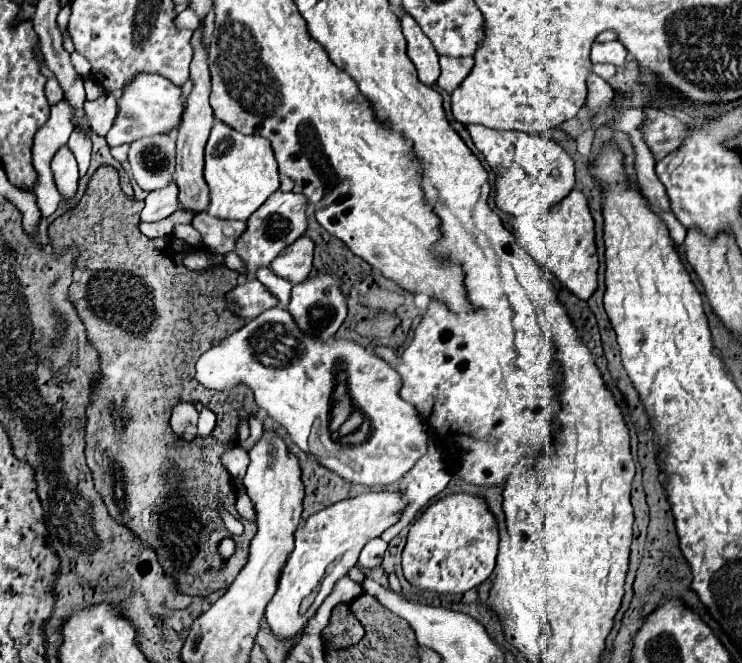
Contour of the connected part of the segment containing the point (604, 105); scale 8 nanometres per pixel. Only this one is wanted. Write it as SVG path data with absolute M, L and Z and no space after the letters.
M594 72L588 74L588 106L592 112L608 112L612 100L612 88Z

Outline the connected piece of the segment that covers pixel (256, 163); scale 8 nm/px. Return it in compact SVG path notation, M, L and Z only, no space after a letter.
M214 122L206 142L204 178L210 188L208 212L216 218L248 220L280 186L272 146L260 136L244 136L222 122Z

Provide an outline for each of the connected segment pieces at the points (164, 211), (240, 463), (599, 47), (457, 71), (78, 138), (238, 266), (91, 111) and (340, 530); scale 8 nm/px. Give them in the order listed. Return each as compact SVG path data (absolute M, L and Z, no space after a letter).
M170 184L162 190L150 192L144 200L146 206L142 210L142 222L158 222L158 220L172 216L176 210L176 204L178 204L176 198L178 198L176 184Z
M236 444L236 446L232 446L232 450L224 452L222 460L224 460L224 468L230 472L230 478L234 480L234 484L240 486L240 488L244 488L242 478L246 474L246 466L250 462L248 452L240 444Z
M614 40L614 42L594 42L592 44L592 52L590 52L590 60L592 64L598 64L598 62L612 62L616 64L620 70L624 68L626 64L626 48Z
M440 56L440 68L442 74L438 78L438 86L444 88L446 92L454 92L462 78L468 76L468 72L472 70L472 58L444 58Z
M72 132L70 140L68 140L68 148L70 148L72 154L76 156L80 176L84 176L84 174L88 172L88 166L90 166L90 148L92 148L90 134L88 134L88 138L86 138L86 136L82 136L80 132Z
M232 251L224 255L224 264L225 266L228 266L230 270L236 270L238 274L246 276L246 274L244 274L244 263L236 252Z
M85 100L84 110L93 133L99 136L105 136L112 127L113 121L117 115L117 100L105 101L105 109L100 109L101 104L101 101L96 103Z
M364 492L312 514L296 530L294 550L282 570L274 598L266 606L266 620L280 640L292 640L302 632L324 598L332 592L338 578L346 576L348 570L356 566L362 546L380 536L388 526L392 526L392 522L396 522L396 518L400 518L400 506L404 506L402 492Z

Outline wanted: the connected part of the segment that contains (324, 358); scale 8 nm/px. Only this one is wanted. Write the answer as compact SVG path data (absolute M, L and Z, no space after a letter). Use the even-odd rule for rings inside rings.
M276 306L276 308L270 308L270 310L266 310L266 312L262 312L262 314L258 316L258 318L254 318L254 320L250 320L250 322L248 322L248 324L246 324L244 328L240 328L240 330L238 330L238 332L234 332L234 334L230 334L230 336L228 336L228 338L226 338L224 342L220 342L218 346L214 346L214 348L210 348L208 352L204 352L204 354L200 356L200 360L198 360L198 364L196 364L196 378L198 378L198 382L200 382L200 384L204 384L206 388L212 388L212 390L230 390L230 388L234 388L234 386L236 386L238 382L240 382L240 384L246 384L246 386L250 386L250 388L252 388L252 392L254 392L254 396L256 396L256 404L258 404L258 408L262 408L262 410L264 410L264 412L266 412L268 416L272 416L272 418L274 418L276 422L280 422L282 426L286 426L286 432L290 434L290 438L292 438L292 442L294 442L294 444L296 444L296 446L298 446L300 450L304 450L304 452L308 452L308 454L312 454L312 456L314 456L314 458L316 458L316 460L318 460L318 462L320 462L320 464L324 466L324 468L328 468L328 470L332 470L332 472L336 472L338 476L342 476L342 478L344 478L344 480L348 480L348 482L356 482L356 484L366 484L366 486L388 486L388 484L392 484L392 482L396 482L398 478L402 478L402 476L404 476L404 474L406 474L406 472L408 472L408 470L410 470L410 468L412 468L412 466L414 466L414 464L418 462L418 458L422 458L422 454L424 454L424 452L428 450L428 434L426 434L426 424L422 422L422 418L420 418L420 414L418 414L418 410L416 410L416 408L414 408L414 406L412 406L410 402L404 402L404 400L400 398L400 374L398 374L398 372L396 372L396 370L394 370L394 368L392 368L392 366L390 366L388 362L384 362L384 360L382 360L382 358L378 358L378 356L372 356L370 352L366 352L366 348L364 348L364 346L360 346L360 344L356 344L356 342L352 342L352 340L342 340L342 338L332 338L332 340L328 340L328 342L316 342L316 338L308 338L306 334L300 334L300 328L296 326L296 322L294 322L294 318L292 318L292 316L288 314L288 310L284 310L284 308L278 308L278 306ZM280 336L292 336L292 338L296 338L296 340L300 342L300 346L298 346L298 348L294 350L294 358L290 358L288 362L286 362L286 360L284 360L284 358L282 358L282 356L280 356L280 354L276 352L276 348L274 348L274 346L278 344L278 338L280 338ZM264 358L274 358L274 360L284 360L284 366L270 366L270 360L264 360ZM340 386L346 386L346 406L350 404L350 408L352 408L352 410L354 410L354 408L356 408L356 410L360 410L360 428L356 428L356 430L344 430L344 432L330 432L330 422L332 422L332 410L334 410L334 406L336 406L336 404L340 402L340 398L338 398L338 396L340 396L340 394L344 396L344 390L342 390ZM314 424L316 424L316 440L318 440L318 444L320 444L320 448L322 448L322 452L316 452L316 450L314 450Z

